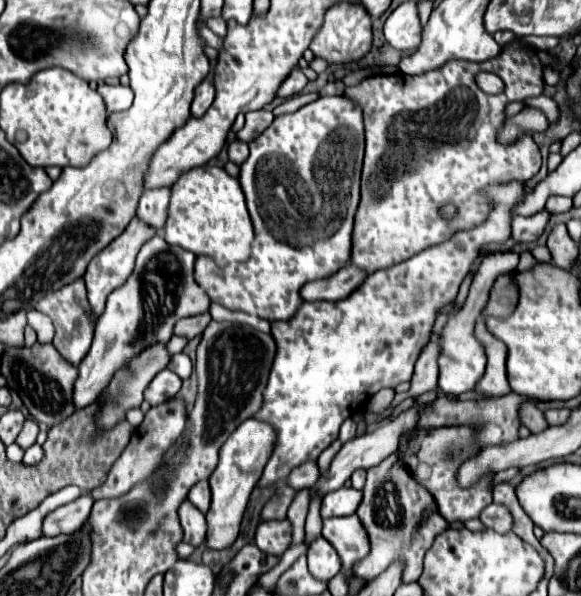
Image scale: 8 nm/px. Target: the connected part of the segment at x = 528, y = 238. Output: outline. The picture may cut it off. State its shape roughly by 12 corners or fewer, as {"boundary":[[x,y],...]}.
{"boundary":[[546,208],[532,216],[512,218],[516,244],[536,242],[552,214]]}

